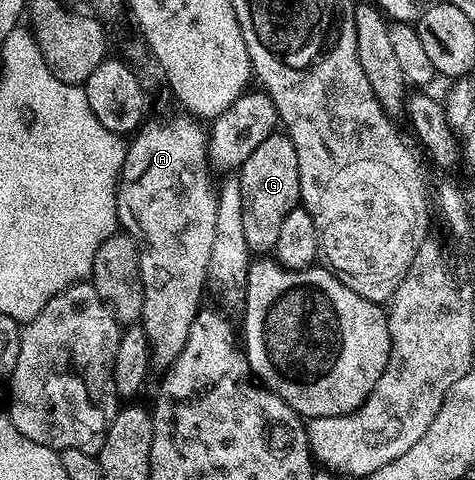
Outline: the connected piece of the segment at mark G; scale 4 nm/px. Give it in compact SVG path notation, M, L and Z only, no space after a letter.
M283 132L275 133L264 139L252 151L238 171L241 183L241 199L243 200L244 239L251 252L258 255L269 254L280 237L281 224L284 217L292 209L297 208L299 195L299 157L290 137Z

